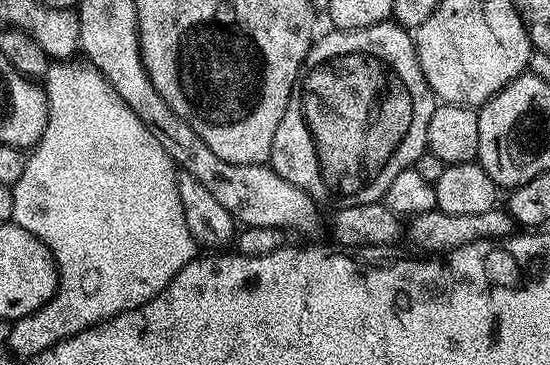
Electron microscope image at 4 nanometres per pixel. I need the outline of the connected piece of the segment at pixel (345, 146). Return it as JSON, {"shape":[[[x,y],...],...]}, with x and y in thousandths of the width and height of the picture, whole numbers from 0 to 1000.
{"shape":[[[702,60],[667,71],[660,82],[598,82],[591,101],[578,107],[567,123],[558,159],[547,184],[547,200],[540,205],[540,233],[533,241],[529,268],[522,279],[522,301],[515,301],[515,323],[507,334],[507,356],[500,356],[500,389],[493,389],[493,422],[487,452],[500,466],[507,488],[529,499],[544,521],[551,521],[562,545],[584,559],[605,559],[613,570],[631,564],[660,564],[662,559],[684,559],[698,551],[704,510],[718,499],[718,485],[733,477],[733,466],[749,460],[755,441],[776,414],[776,345],[784,337],[784,312],[791,312],[796,271],[789,263],[776,214],[769,203],[769,181],[762,181],[758,156],[758,123],[745,79],[731,77],[720,60]]]}

